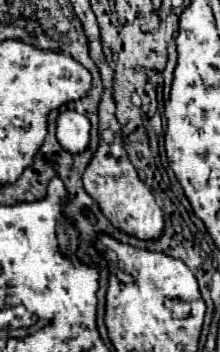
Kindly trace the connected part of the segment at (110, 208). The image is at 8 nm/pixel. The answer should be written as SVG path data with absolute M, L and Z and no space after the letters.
M114 136L114 142L110 144L110 148L103 140L100 140L98 149L92 156L88 168L84 170L82 180L84 180L86 192L98 202L104 216L118 230L122 230L130 236L136 236L140 240L152 240L152 238L158 238L162 234L162 228L164 228L162 210L156 204L152 192L138 178L136 168L128 160L124 144L116 144L116 136Z

